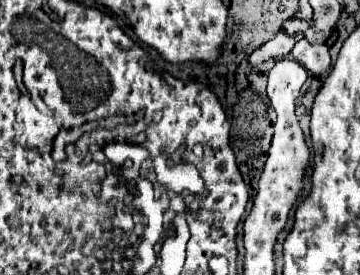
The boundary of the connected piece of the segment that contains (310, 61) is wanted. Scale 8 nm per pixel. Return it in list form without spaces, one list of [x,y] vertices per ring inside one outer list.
[[[305,38],[295,44],[291,54],[295,60],[299,60],[315,76],[323,76],[331,68],[331,58],[329,58],[327,46],[309,44]]]

